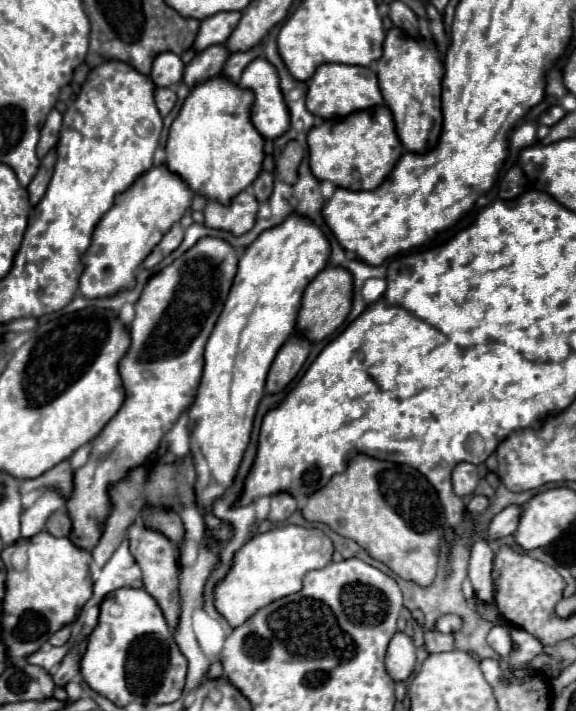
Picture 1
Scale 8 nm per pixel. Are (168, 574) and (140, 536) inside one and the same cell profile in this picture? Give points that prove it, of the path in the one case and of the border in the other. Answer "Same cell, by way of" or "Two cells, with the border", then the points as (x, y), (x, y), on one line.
Same cell, by way of (166, 545)

